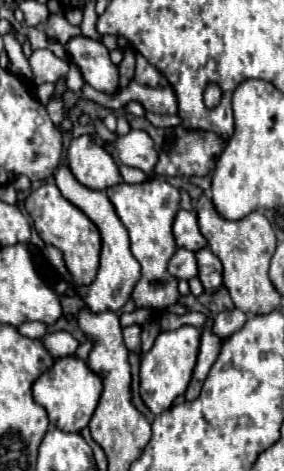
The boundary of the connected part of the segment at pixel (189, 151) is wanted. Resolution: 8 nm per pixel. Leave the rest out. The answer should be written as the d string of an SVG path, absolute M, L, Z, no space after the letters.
M126 115L128 117L128 123L134 127L134 129L144 129L152 139L154 139L154 145L156 145L156 151L158 151L158 163L154 165L154 175L160 175L160 177L204 177L212 171L212 167L216 165L214 159L220 157L220 151L226 147L226 141L220 139L218 135L212 135L212 133L200 133L200 131L184 131L184 127L174 127L174 129L156 129L148 119L144 117L134 117L134 115Z

